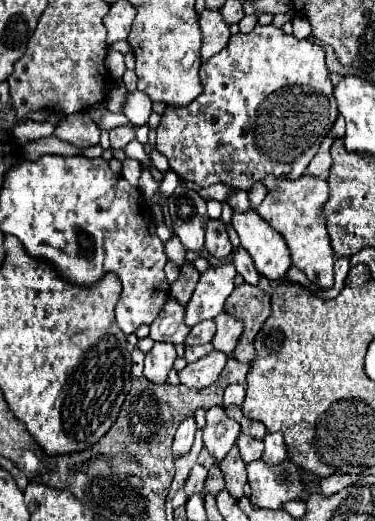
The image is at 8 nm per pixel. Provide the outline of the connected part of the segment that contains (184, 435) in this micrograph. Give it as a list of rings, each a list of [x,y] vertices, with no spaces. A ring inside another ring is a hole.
[[[182,419],[178,425],[178,431],[174,435],[174,443],[172,443],[174,457],[182,457],[190,451],[192,443],[194,443],[194,433],[196,433],[196,421],[194,419]]]

